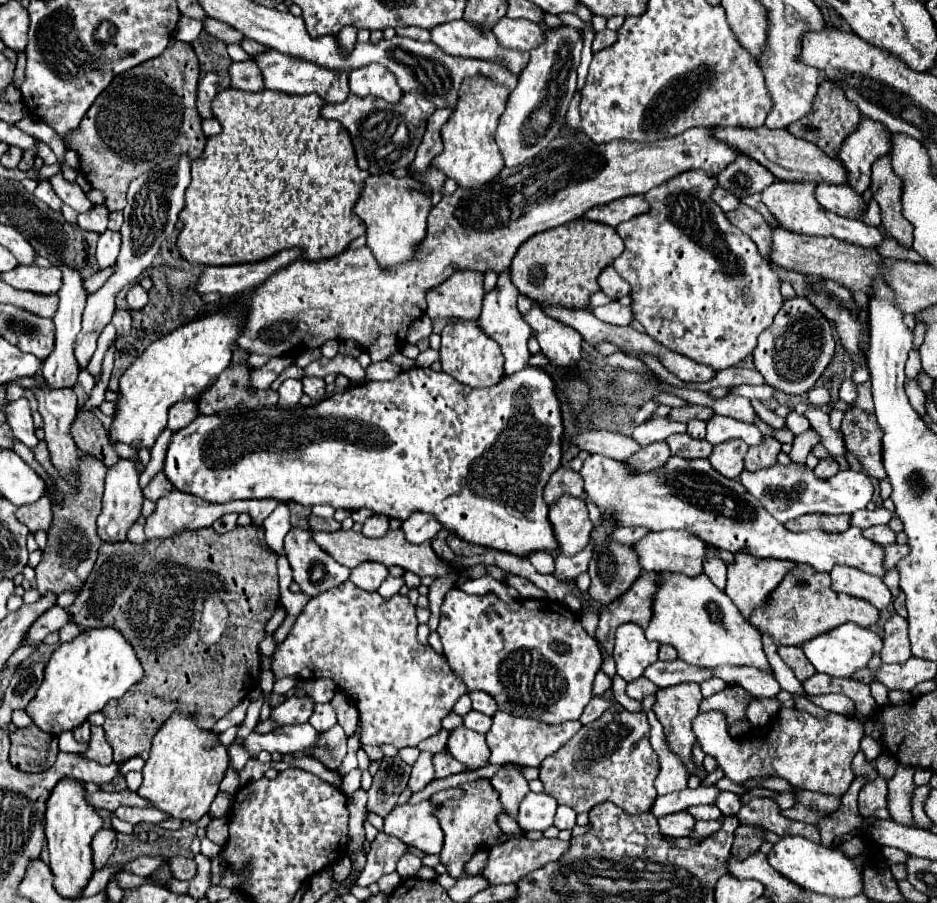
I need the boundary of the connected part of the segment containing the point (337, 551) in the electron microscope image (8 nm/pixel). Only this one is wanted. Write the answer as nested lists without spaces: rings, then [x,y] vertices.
[[[338,530],[338,532],[314,532],[314,540],[320,544],[322,550],[326,550],[336,562],[340,562],[342,566],[354,568],[360,562],[372,560],[372,562],[380,562],[384,566],[402,566],[404,570],[410,570],[414,574],[422,576],[446,576],[454,572],[454,564],[452,562],[444,562],[442,558],[438,558],[438,554],[432,550],[430,542],[422,542],[422,544],[412,544],[404,538],[402,530],[390,530],[386,536],[382,538],[366,538],[362,532],[354,532],[354,530]]]

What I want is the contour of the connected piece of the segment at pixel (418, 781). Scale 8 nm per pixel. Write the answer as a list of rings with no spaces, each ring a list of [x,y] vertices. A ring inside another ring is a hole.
[[[420,752],[420,758],[418,758],[416,764],[412,766],[412,774],[410,774],[410,782],[408,782],[408,786],[412,788],[412,792],[422,790],[428,782],[434,780],[432,756],[434,756],[434,754],[430,754],[430,752]]]

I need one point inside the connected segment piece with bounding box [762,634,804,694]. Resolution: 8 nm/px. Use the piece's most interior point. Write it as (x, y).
(784, 675)

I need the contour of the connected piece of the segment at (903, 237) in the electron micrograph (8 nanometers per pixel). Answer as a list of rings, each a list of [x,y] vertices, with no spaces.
[[[890,154],[874,162],[870,188],[874,190],[872,198],[880,204],[882,224],[886,232],[900,244],[912,246],[914,226],[910,226],[910,222],[906,222],[902,214],[902,178],[894,174],[894,168],[890,164]]]

